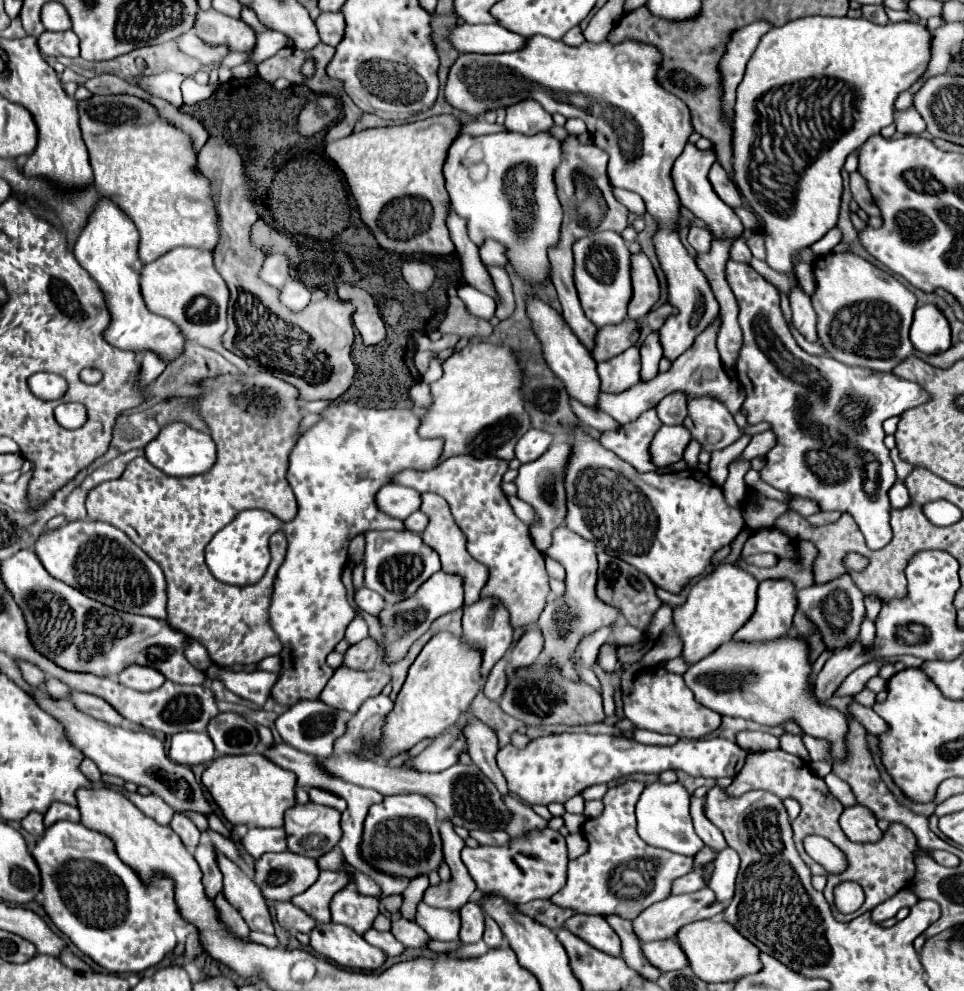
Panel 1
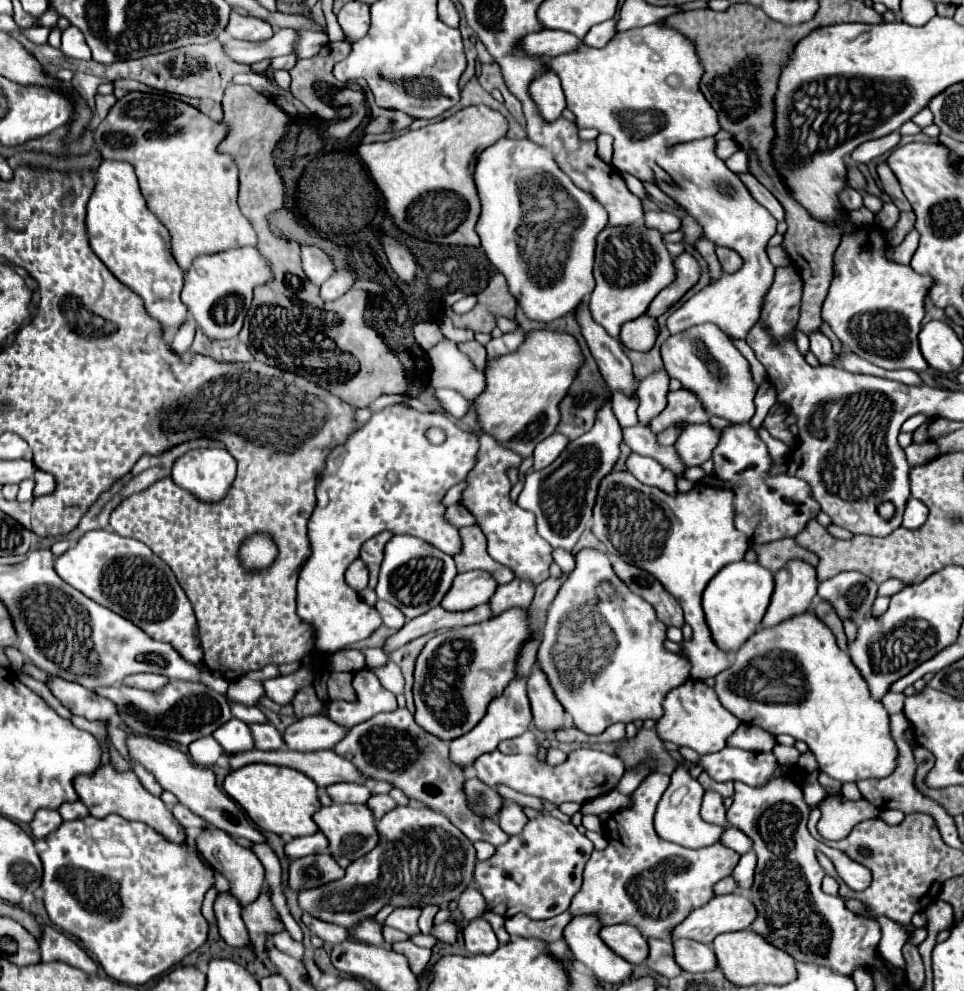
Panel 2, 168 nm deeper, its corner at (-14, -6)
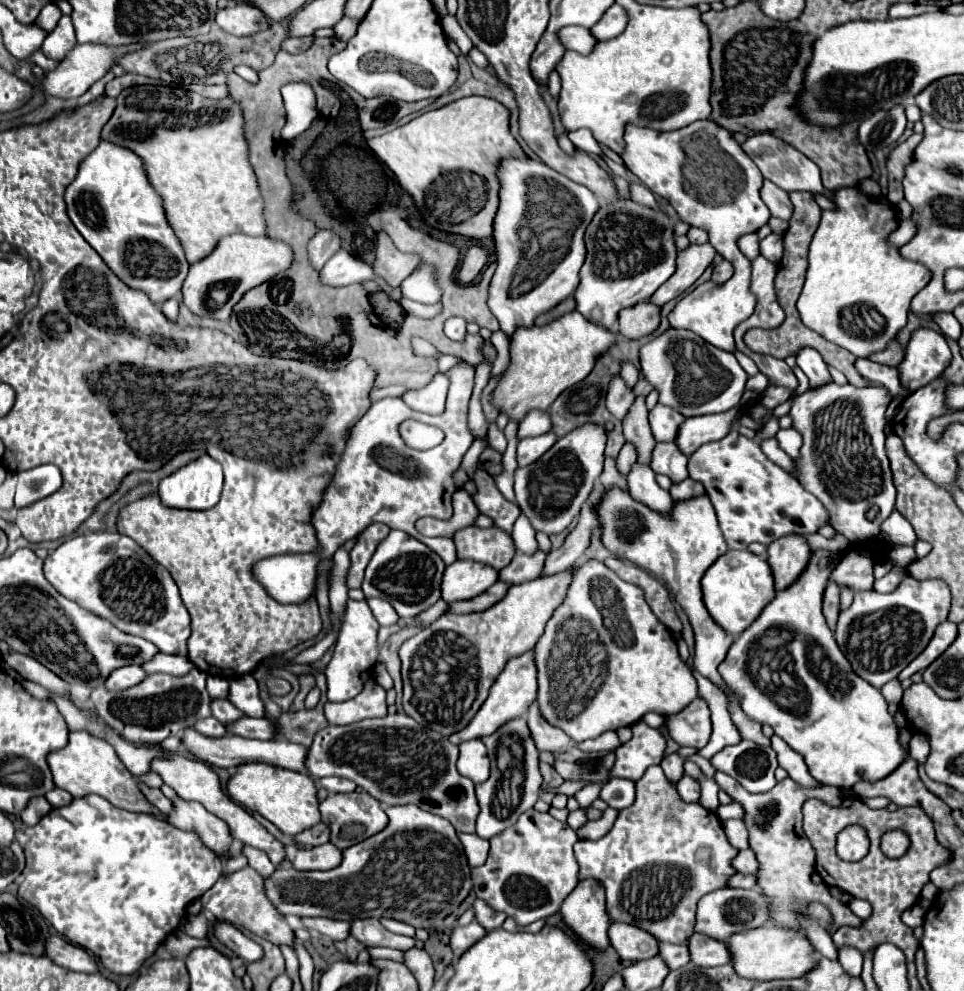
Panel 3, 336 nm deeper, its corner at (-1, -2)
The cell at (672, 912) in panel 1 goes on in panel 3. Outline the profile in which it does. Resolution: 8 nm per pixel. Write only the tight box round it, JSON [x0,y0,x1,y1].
[695,888,769,940]

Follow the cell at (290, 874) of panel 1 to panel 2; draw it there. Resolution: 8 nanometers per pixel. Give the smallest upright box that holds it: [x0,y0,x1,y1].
[288,854,344,890]

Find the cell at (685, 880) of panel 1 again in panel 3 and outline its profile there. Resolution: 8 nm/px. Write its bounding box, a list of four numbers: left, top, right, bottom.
[729,874,757,888]

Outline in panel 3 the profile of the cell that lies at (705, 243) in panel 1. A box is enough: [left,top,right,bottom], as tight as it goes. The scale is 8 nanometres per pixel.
[711,260,733,284]

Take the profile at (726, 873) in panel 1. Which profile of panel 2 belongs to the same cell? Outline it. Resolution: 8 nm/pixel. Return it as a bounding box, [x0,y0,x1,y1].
[732,852,756,892]

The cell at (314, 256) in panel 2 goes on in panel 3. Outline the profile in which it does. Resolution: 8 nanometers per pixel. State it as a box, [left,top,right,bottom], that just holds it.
[309,230,341,270]

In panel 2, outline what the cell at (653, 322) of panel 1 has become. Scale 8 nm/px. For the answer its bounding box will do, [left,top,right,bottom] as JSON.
[656,136,776,338]

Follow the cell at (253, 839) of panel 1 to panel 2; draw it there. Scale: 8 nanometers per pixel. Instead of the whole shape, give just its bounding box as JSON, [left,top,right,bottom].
[284,832,326,860]

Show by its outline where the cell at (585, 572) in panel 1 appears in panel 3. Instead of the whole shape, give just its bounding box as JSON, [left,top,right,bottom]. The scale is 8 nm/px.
[535,560,697,742]

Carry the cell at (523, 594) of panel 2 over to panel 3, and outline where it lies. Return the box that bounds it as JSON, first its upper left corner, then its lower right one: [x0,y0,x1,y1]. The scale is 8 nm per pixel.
[499,550,547,584]

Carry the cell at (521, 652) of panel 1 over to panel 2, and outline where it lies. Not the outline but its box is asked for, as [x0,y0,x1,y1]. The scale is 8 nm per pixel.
[528,664,566,732]

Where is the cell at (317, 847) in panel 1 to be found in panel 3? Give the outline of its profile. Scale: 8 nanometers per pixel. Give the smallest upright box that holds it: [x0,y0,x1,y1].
[319,790,387,850]

